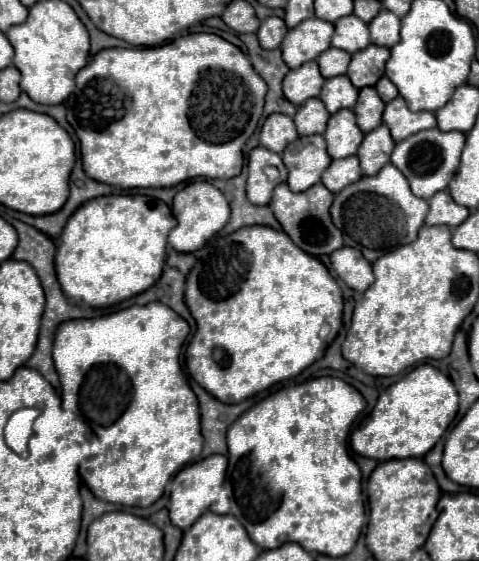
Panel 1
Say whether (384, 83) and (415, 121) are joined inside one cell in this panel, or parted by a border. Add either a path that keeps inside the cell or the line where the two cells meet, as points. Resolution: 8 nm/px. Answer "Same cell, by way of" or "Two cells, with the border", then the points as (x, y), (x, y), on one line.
Two cells, with the border (386, 105), (389, 102), (391, 102), (391, 100), (394, 100), (395, 98), (397, 98), (397, 96), (400, 95)

